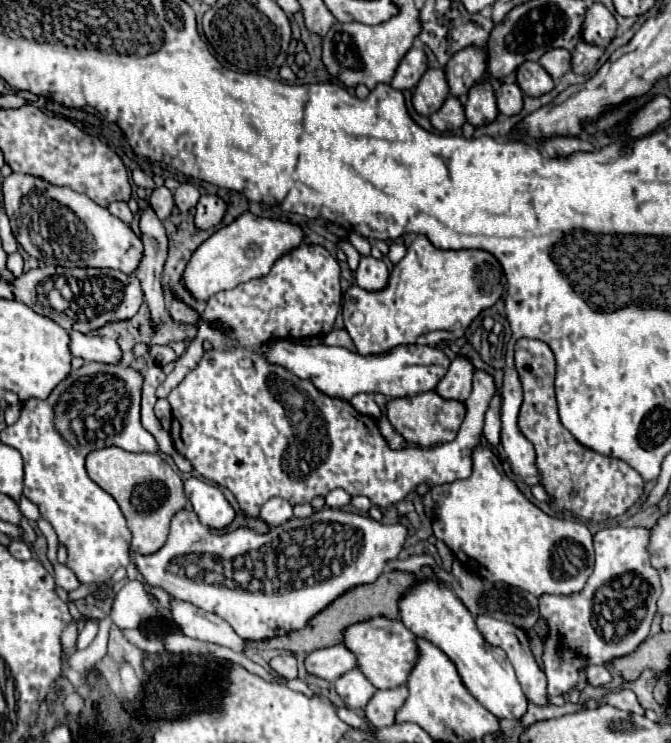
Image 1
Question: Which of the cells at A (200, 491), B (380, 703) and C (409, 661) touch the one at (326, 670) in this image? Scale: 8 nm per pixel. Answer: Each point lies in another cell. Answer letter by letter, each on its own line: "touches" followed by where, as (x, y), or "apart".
A: apart
B: apart
C: touches (352, 651)

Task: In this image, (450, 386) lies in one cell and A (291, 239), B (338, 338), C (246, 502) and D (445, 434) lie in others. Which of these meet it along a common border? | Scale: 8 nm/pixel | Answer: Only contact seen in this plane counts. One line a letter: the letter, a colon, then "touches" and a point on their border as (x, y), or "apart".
A: apart
B: apart
C: touches (471, 387)
D: touches (447, 399)

